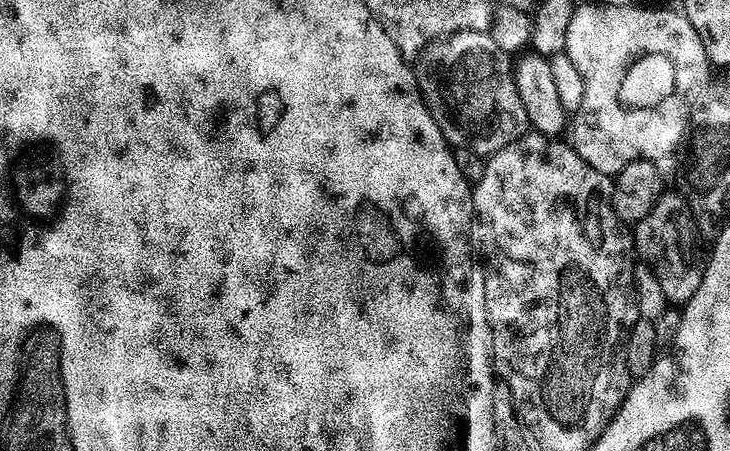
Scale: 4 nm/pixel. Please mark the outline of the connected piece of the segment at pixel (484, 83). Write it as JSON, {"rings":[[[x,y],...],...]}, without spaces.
{"rings":[[[455,32],[442,40],[433,40],[415,57],[416,88],[434,122],[438,122],[438,130],[442,130],[453,149],[474,150],[474,154],[487,158],[529,131],[526,109],[522,107],[522,98],[518,98],[514,86],[513,67],[509,53],[498,50],[488,32]]]}

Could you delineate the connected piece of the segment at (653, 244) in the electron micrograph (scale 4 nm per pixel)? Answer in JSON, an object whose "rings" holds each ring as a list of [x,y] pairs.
{"rings":[[[665,191],[654,202],[650,214],[646,218],[635,221],[636,236],[634,232],[634,252],[637,257],[641,256],[643,263],[658,278],[658,286],[662,286],[662,294],[666,294],[669,305],[683,306],[690,298],[694,298],[694,290],[698,290],[698,282],[702,271],[701,261],[696,261],[696,240],[698,233],[693,225],[692,216],[688,213],[688,204],[679,191]]]}

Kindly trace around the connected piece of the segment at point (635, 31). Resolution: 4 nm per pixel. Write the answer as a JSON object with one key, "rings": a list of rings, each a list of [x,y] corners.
{"rings":[[[584,4],[573,11],[570,18],[570,30],[566,30],[566,46],[564,51],[568,53],[570,62],[574,62],[575,69],[582,76],[582,106],[578,106],[578,110],[571,117],[570,132],[572,128],[572,137],[570,143],[576,153],[580,155],[586,162],[590,162],[590,166],[594,166],[594,170],[598,170],[602,174],[615,177],[616,173],[623,170],[626,166],[630,166],[630,162],[635,160],[651,160],[653,162],[661,162],[672,151],[675,153],[681,147],[680,139],[685,139],[688,124],[690,128],[690,117],[692,114],[692,105],[697,103],[698,97],[709,87],[708,71],[710,65],[708,55],[702,46],[702,38],[698,38],[698,34],[694,30],[694,26],[690,26],[690,22],[684,16],[683,11],[676,10],[671,12],[668,8],[635,8],[632,4]]]}

